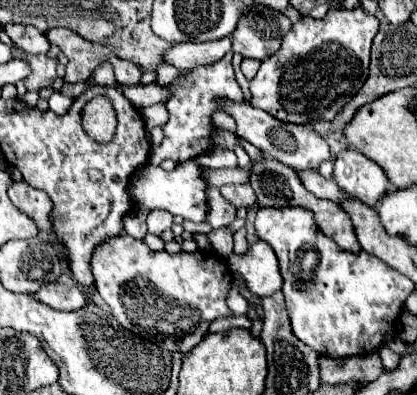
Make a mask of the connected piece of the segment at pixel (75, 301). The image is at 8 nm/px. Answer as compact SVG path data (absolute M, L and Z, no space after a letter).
M69 274L59 276L53 284L39 288L35 294L31 294L35 300L63 312L79 310L85 306L85 296L79 292L75 280Z

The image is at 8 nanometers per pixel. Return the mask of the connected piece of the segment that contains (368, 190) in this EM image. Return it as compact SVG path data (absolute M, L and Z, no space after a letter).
M353 148L335 156L333 178L341 190L367 206L375 206L389 192L389 178L383 168Z

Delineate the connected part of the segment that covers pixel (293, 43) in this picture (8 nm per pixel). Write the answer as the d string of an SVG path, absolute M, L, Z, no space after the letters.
M331 8L325 18L311 18L303 16L289 34L285 36L281 48L261 62L257 76L251 80L251 106L277 116L281 122L291 124L313 124L317 120L333 120L337 112L357 94L357 90L365 84L369 74L369 54L371 42L379 30L379 20L367 14L361 8L353 10L337 10Z

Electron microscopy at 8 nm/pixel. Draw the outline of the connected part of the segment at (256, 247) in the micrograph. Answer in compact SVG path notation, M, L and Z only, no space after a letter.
M263 240L253 244L243 256L231 254L227 262L231 272L239 272L245 278L247 288L261 298L275 294L283 286L275 250L269 248L269 244Z

